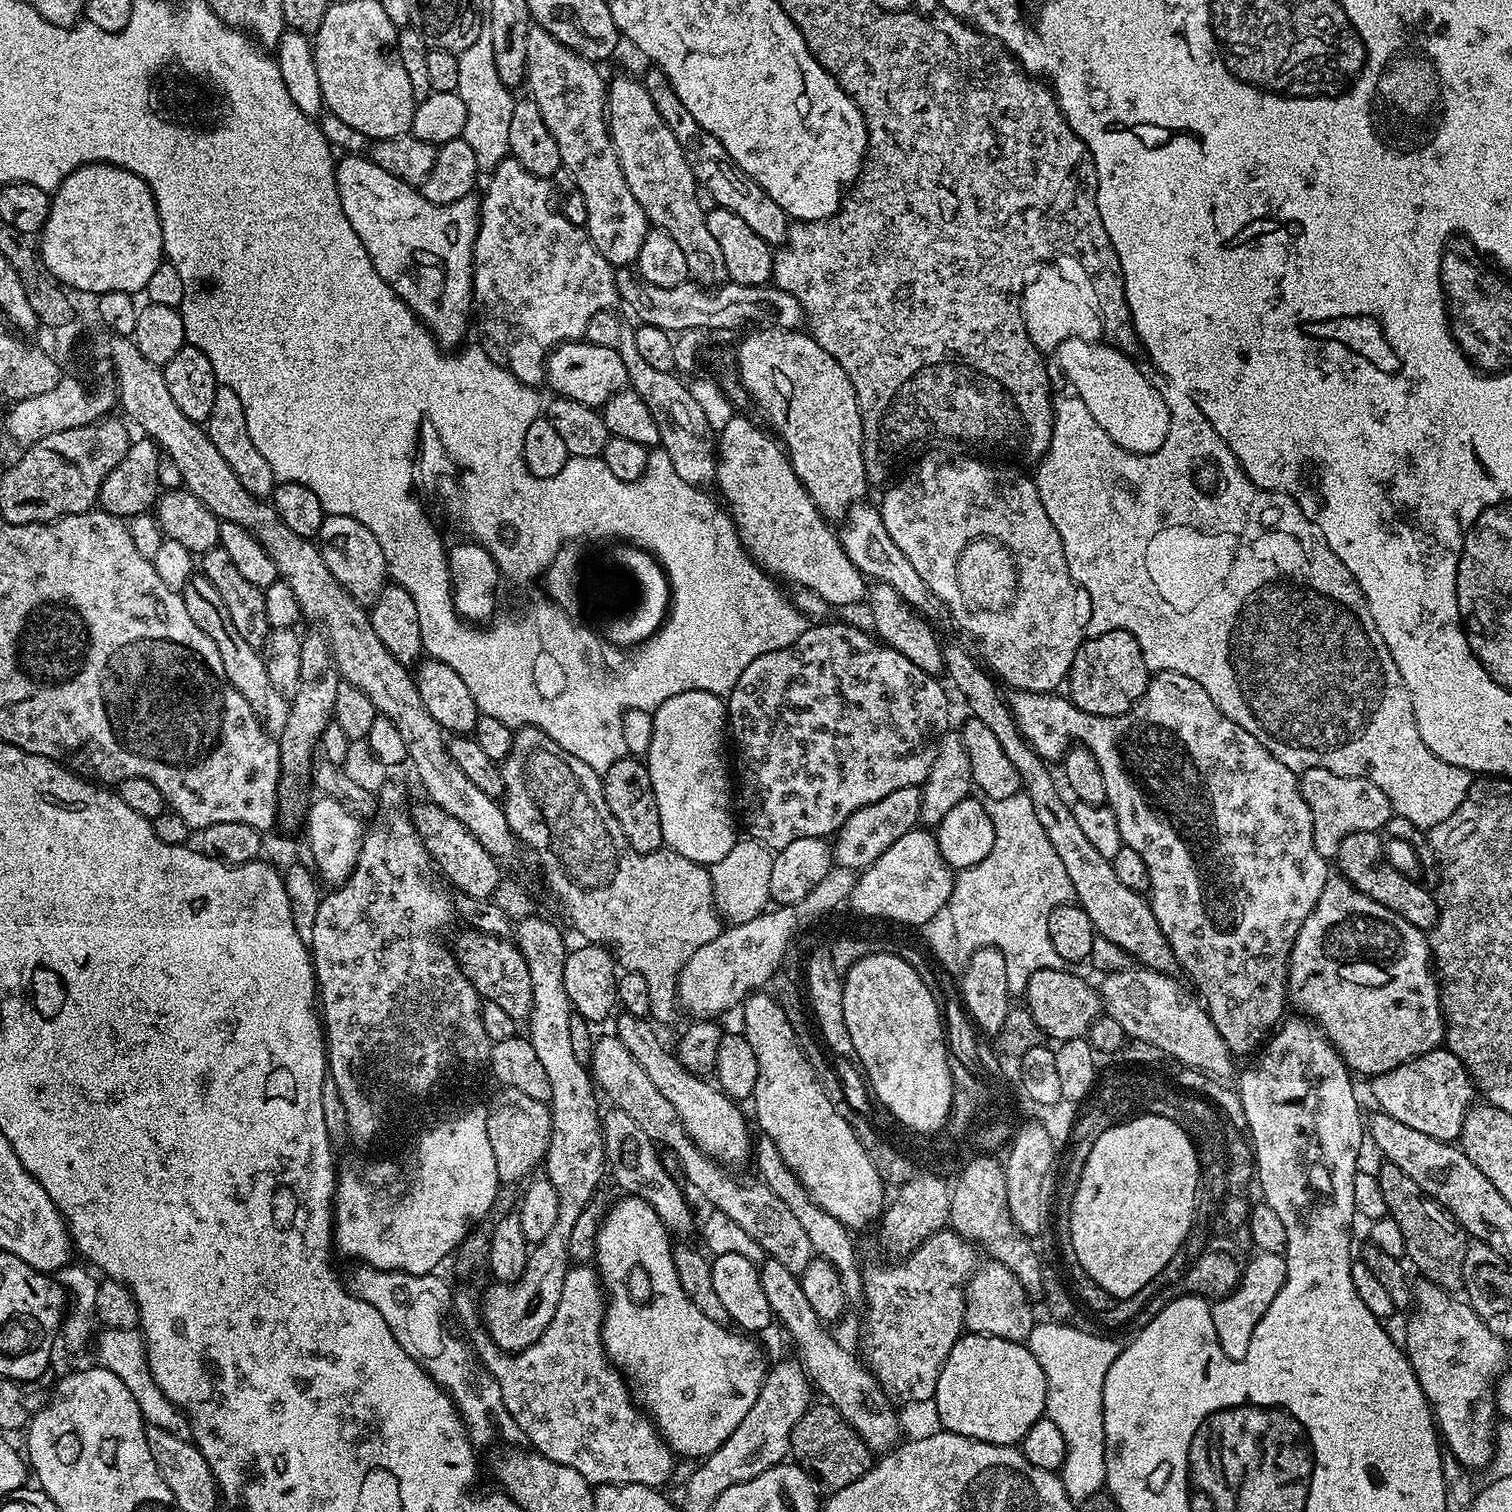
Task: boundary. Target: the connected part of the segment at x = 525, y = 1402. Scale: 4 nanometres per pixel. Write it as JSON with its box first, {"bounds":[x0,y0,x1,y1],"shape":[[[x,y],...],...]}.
{"bounds":[471,1266,674,1489],"shape":[[[572,1266],[569,1267],[566,1274],[566,1282],[562,1286],[562,1302],[558,1302],[558,1310],[554,1310],[554,1318],[550,1322],[550,1326],[542,1334],[542,1338],[538,1338],[538,1342],[531,1344],[529,1348],[522,1349],[521,1352],[502,1352],[500,1347],[496,1345],[496,1341],[488,1335],[487,1331],[479,1330],[472,1336],[471,1343],[474,1345],[475,1355],[478,1357],[479,1363],[488,1369],[488,1372],[498,1382],[498,1386],[502,1390],[502,1402],[506,1402],[506,1410],[512,1421],[516,1423],[524,1432],[524,1440],[527,1441],[535,1451],[540,1455],[550,1458],[554,1462],[558,1462],[562,1466],[570,1466],[574,1470],[578,1470],[578,1474],[582,1474],[582,1478],[586,1478],[588,1483],[593,1486],[602,1484],[641,1484],[647,1488],[659,1489],[660,1484],[664,1484],[672,1476],[672,1460],[674,1461],[674,1453],[668,1447],[659,1432],[656,1431],[656,1425],[637,1405],[634,1403],[633,1393],[630,1391],[629,1385],[626,1383],[625,1377],[620,1369],[612,1365],[611,1360],[604,1352],[604,1343],[600,1337],[600,1331],[604,1325],[604,1305],[606,1303],[606,1293],[604,1285],[600,1283],[599,1275],[592,1266]]]}

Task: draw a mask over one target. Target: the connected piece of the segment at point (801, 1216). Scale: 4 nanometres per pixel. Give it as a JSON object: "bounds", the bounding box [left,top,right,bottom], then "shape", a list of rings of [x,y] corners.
{"bounds":[755,1135,863,1301],"shape":[[[761,1135],[755,1141],[755,1164],[757,1170],[760,1171],[757,1172],[759,1179],[763,1180],[767,1188],[774,1190],[774,1194],[778,1194],[778,1198],[782,1198],[782,1202],[786,1202],[786,1206],[790,1206],[794,1218],[798,1218],[798,1222],[802,1222],[802,1230],[806,1230],[806,1238],[810,1238],[813,1253],[826,1262],[830,1262],[830,1266],[834,1266],[834,1270],[838,1270],[838,1278],[842,1282],[845,1301],[863,1301],[862,1263],[860,1264],[859,1258],[856,1257],[856,1248],[852,1245],[853,1233],[849,1229],[843,1228],[834,1218],[830,1218],[830,1214],[826,1214],[826,1210],[822,1210],[812,1201],[810,1194],[802,1186],[802,1182],[786,1166],[782,1154],[778,1154],[778,1146],[774,1146],[774,1142],[770,1142],[768,1136]]]}

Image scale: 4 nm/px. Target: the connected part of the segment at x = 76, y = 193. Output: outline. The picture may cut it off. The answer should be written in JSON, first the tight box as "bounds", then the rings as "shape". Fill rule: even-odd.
{"bounds":[38,164,165,293],"shape":[[[84,164],[51,193],[52,205],[38,233],[38,255],[65,289],[143,293],[165,259],[160,215],[150,186],[113,164]]]}

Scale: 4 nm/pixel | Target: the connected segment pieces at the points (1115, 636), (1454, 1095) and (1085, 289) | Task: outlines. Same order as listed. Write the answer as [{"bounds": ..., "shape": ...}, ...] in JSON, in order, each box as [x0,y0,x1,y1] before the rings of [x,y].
[{"bounds":[1066,630,1150,717],"shape":[[[1124,630],[1087,637],[1080,645],[1068,671],[1066,689],[1076,708],[1095,716],[1114,717],[1126,713],[1146,694],[1150,673],[1137,639]]]},{"bounds":[1370,1046,1474,1142],"shape":[[[1446,1046],[1416,1056],[1394,1070],[1386,1070],[1386,1074],[1371,1077],[1370,1084],[1372,1084],[1372,1096],[1376,1099],[1375,1107],[1379,1111],[1390,1114],[1390,1118],[1398,1118],[1398,1122],[1403,1122],[1405,1126],[1419,1130],[1421,1134],[1430,1134],[1430,1138],[1438,1138],[1449,1142],[1459,1141],[1462,1122],[1466,1118],[1468,1109],[1474,1103],[1472,1078],[1462,1066],[1459,1058]]]},{"bounds":[1020,254,1104,354],"shape":[[[1061,254],[1049,259],[1040,270],[1029,284],[1027,281],[1023,285],[1020,298],[1024,328],[1036,348],[1041,353],[1049,354],[1048,352],[1057,351],[1059,345],[1068,339],[1082,339],[1093,343],[1099,341],[1104,334],[1101,315],[1096,312],[1082,312],[1082,308],[1097,308],[1100,305],[1100,293],[1089,281],[1089,273],[1078,267],[1076,257]]]}]

